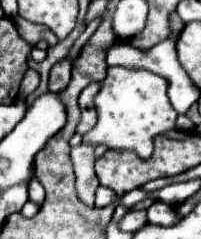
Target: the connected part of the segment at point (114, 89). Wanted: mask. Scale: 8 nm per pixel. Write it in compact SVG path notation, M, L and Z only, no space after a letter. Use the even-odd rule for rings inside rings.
M109 68L101 92L95 96L99 114L97 126L83 136L85 144L107 144L111 150L133 150L140 158L148 159L154 150L153 138L175 128L177 112L167 98L167 82L147 70Z

